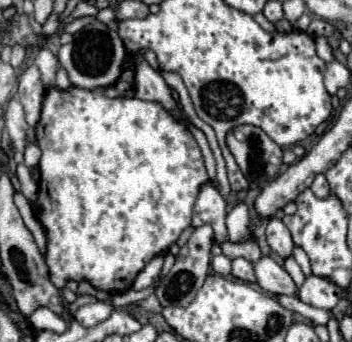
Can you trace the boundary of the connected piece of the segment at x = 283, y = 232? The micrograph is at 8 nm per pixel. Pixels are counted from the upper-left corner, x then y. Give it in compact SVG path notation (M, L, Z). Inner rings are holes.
M269 218L269 224L267 224L267 242L271 246L271 250L281 258L281 260L287 260L291 254L293 254L293 240L291 240L291 234L289 230L285 228L285 224L279 220L279 218Z

